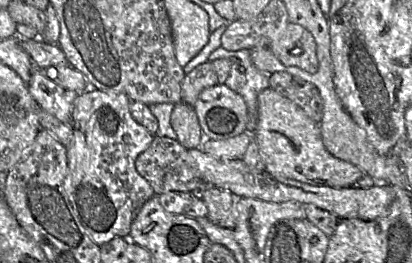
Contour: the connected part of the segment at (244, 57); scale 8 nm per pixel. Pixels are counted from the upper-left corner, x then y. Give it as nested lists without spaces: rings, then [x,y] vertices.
[[[221,46],[209,55],[208,60],[214,62],[222,58],[231,61],[229,77],[224,84],[244,99],[248,110],[247,132],[252,132],[257,117],[258,94],[270,87],[270,75],[254,66],[251,50],[228,51]]]

